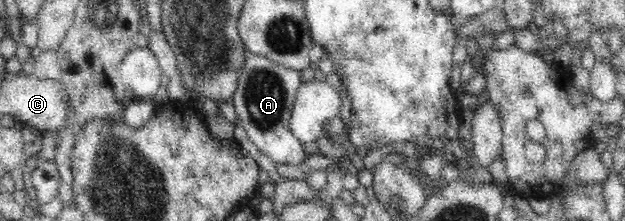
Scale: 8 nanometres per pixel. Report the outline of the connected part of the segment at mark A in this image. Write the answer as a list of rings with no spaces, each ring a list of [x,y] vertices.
[[[253,54],[246,58],[238,76],[237,92],[233,98],[236,118],[241,120],[241,126],[255,146],[277,164],[302,165],[305,158],[307,147],[290,129],[291,113],[301,83],[299,71],[289,70],[265,56]]]

